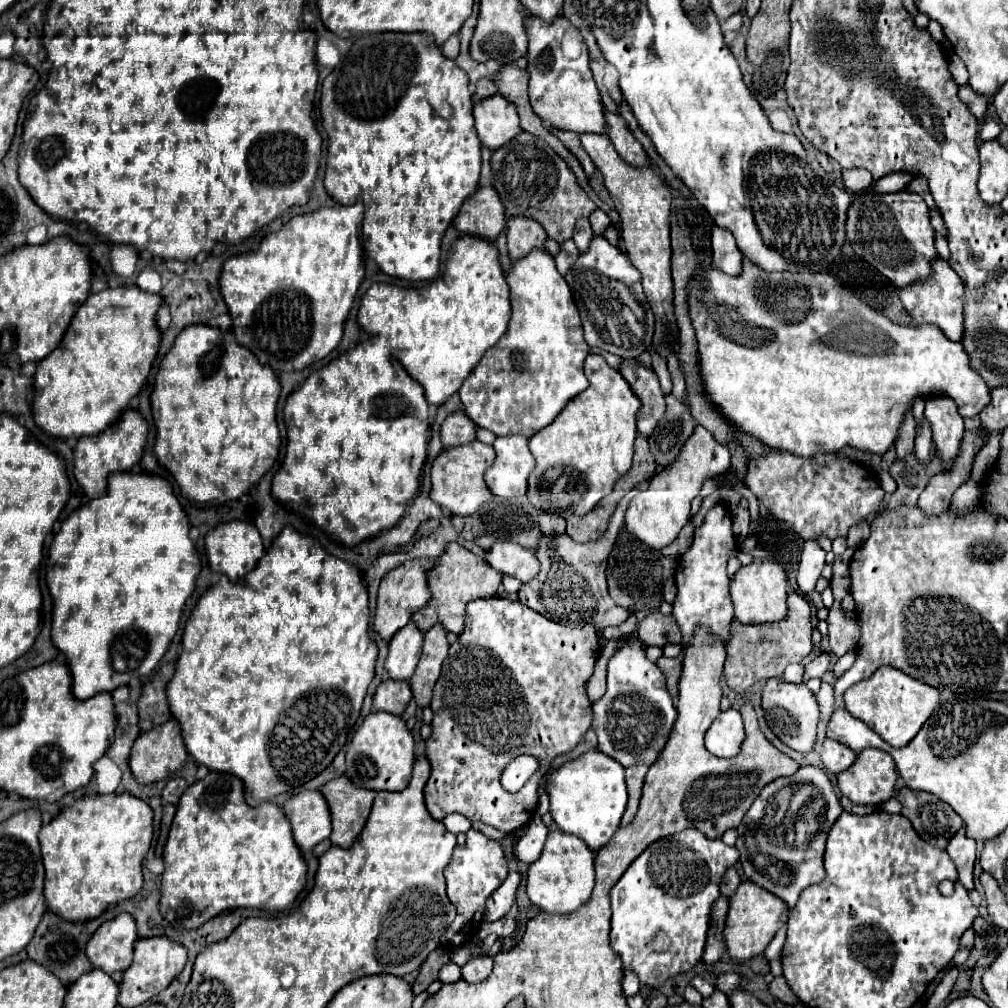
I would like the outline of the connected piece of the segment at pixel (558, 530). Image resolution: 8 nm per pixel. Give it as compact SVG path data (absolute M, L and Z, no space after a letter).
M552 513L540 515L540 529L544 535L564 535L566 533L566 521Z

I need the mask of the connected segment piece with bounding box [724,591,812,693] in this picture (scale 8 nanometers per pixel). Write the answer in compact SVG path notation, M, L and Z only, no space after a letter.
M788 595L788 615L778 623L762 623L762 625L740 625L738 621L732 623L732 639L726 643L726 663L724 675L728 687L736 693L744 693L754 683L782 677L784 669L792 663L802 663L812 651L812 625L810 625L810 605L808 601L798 595Z

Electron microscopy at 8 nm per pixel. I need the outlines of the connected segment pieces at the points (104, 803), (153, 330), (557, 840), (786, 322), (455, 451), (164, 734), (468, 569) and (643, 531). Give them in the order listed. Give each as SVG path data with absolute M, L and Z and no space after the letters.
M130 793L82 797L74 805L62 809L60 815L54 817L50 825L44 825L40 831L42 861L46 869L44 897L48 909L60 913L60 917L64 917L66 921L88 921L98 917L110 903L120 903L136 897L144 885L142 861L150 851L152 837L154 813L144 801L132 797Z
M136 285L108 287L100 293L92 293L80 305L62 343L36 365L34 373L34 419L48 435L64 439L70 435L96 435L122 417L122 409L128 409L130 399L140 393L158 355L162 331L158 327L156 313L162 305L162 295L146 293Z
M550 831L544 851L538 861L534 861L528 869L526 891L530 901L546 913L572 913L580 905L584 905L594 887L594 853L584 845L582 839L562 833Z
M748 259L742 263L744 271L738 277L728 277L726 273L720 273L716 267L712 267L706 277L698 283L694 283L694 289L688 287L690 291L690 315L694 321L696 329L696 339L698 339L698 349L700 349L700 369L704 375L704 389L712 403L728 417L740 431L750 433L764 441L770 447L776 447L780 451L790 451L794 455L802 457L816 457L816 455L826 455L840 451L844 447L854 447L860 451L870 451L878 453L881 457L896 445L900 427L904 423L906 413L914 405L916 397L928 399L928 397L938 397L938 395L948 395L950 399L956 401L958 413L966 417L976 417L988 403L990 403L990 393L992 389L986 385L986 381L970 367L970 355L966 353L962 343L950 341L936 325L914 325L914 327L904 327L892 323L888 317L882 313L872 311L866 303L856 299L846 287L840 285L838 279L834 279L828 273L812 275L812 273L764 273L762 269L756 269L756 265L750 265Z
M480 441L444 449L432 465L432 501L436 501L442 509L446 509L452 515L474 515L484 503L492 499L492 491L484 481L484 473L492 465L492 461L494 447Z
M176 719L158 725L152 731L140 733L130 753L130 769L140 783L156 783L178 771L188 759L182 741L180 723Z
M452 543L440 555L434 569L430 569L430 573L428 573L428 585L430 585L430 591L432 591L432 601L424 609L416 611L412 615L412 621L416 623L416 627L422 633L426 633L434 623L442 623L446 627L446 631L452 631L452 633L460 635L464 631L466 605L470 601L496 595L498 587L502 585L502 577L504 575L500 571L492 569L486 563L486 559L474 555L472 551L468 551L466 547L462 547L458 543Z
M696 425L692 437L684 443L680 457L668 469L658 473L650 481L650 487L646 491L634 495L624 515L624 531L656 551L664 549L678 537L680 529L688 523L690 501L700 493L702 483L724 473L728 465L730 465L728 447L716 443L710 431L706 431L702 425Z

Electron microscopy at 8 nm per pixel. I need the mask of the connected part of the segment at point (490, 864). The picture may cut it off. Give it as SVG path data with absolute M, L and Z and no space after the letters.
M470 829L466 833L466 845L456 847L450 865L446 867L446 891L450 901L456 905L456 919L448 927L448 933L444 933L444 945L446 947L456 947L466 941L476 933L482 917L484 917L484 903L486 899L502 885L502 881L508 875L508 863L504 857L504 851L498 841L492 841L484 837L482 833Z

